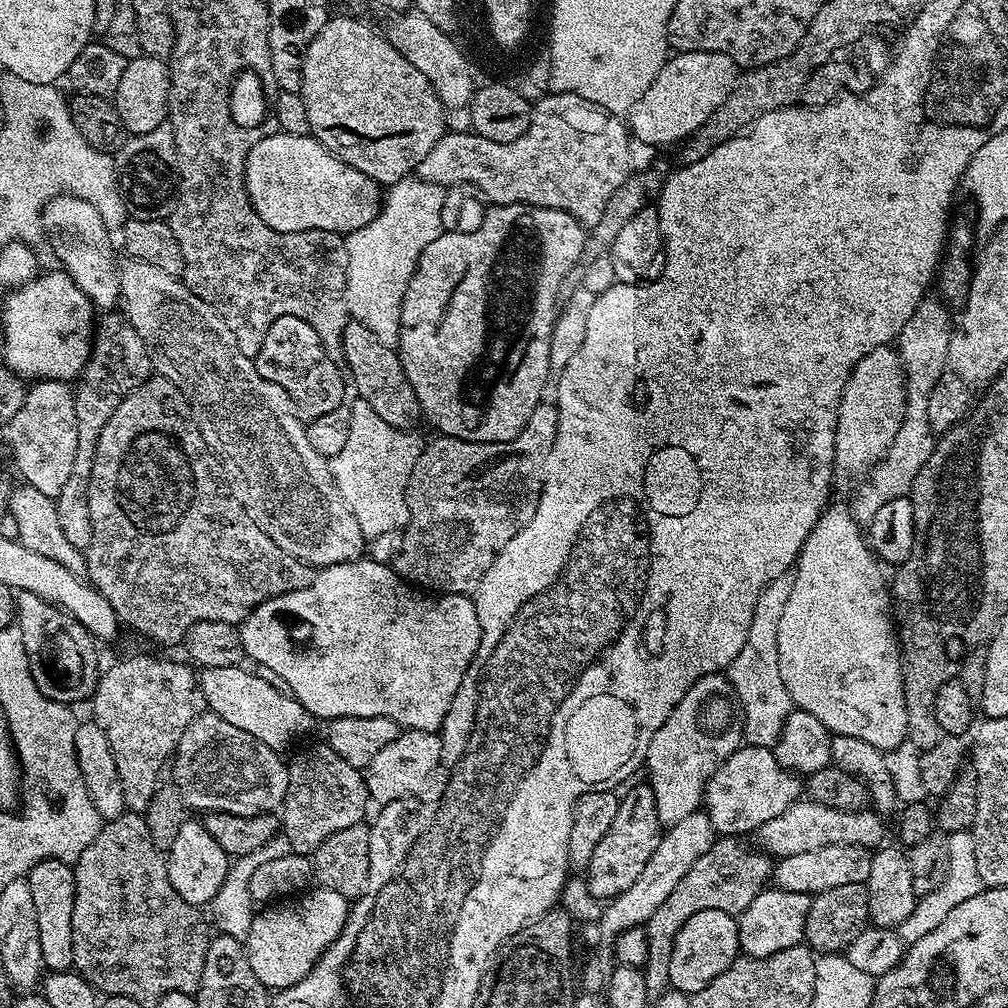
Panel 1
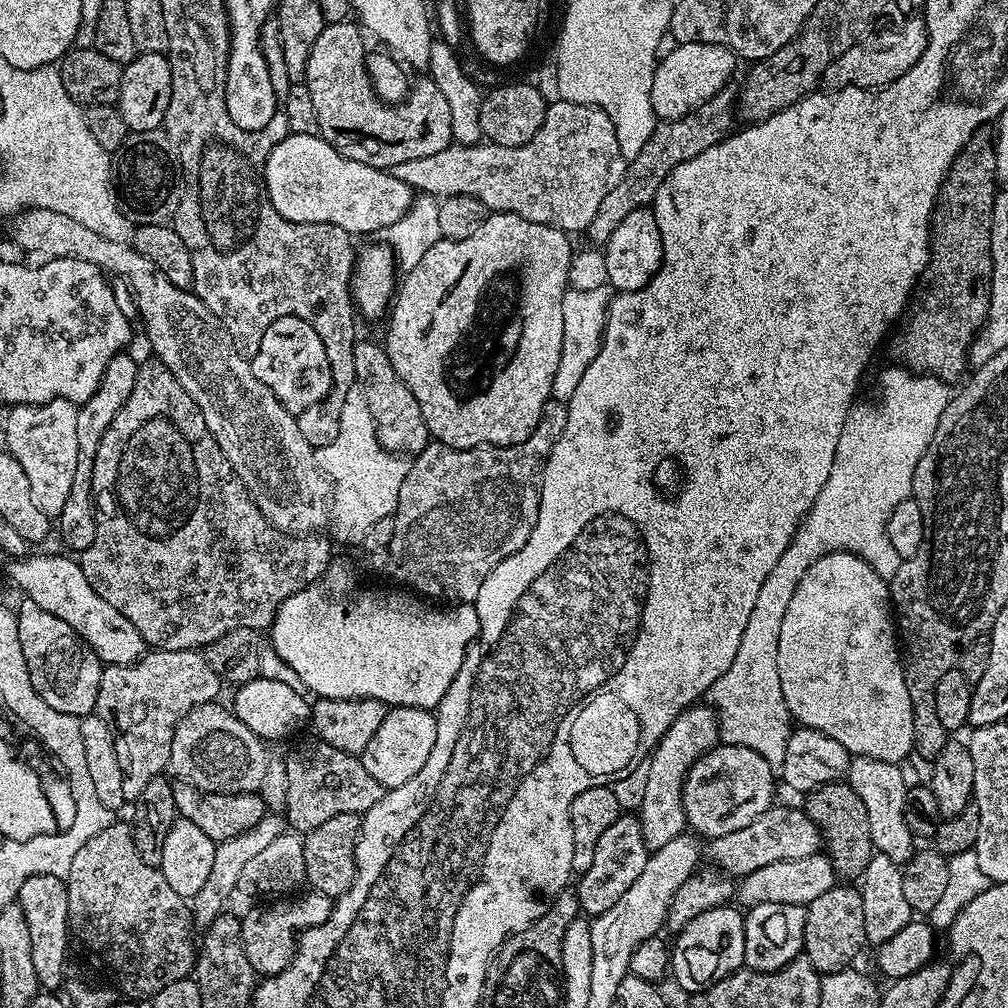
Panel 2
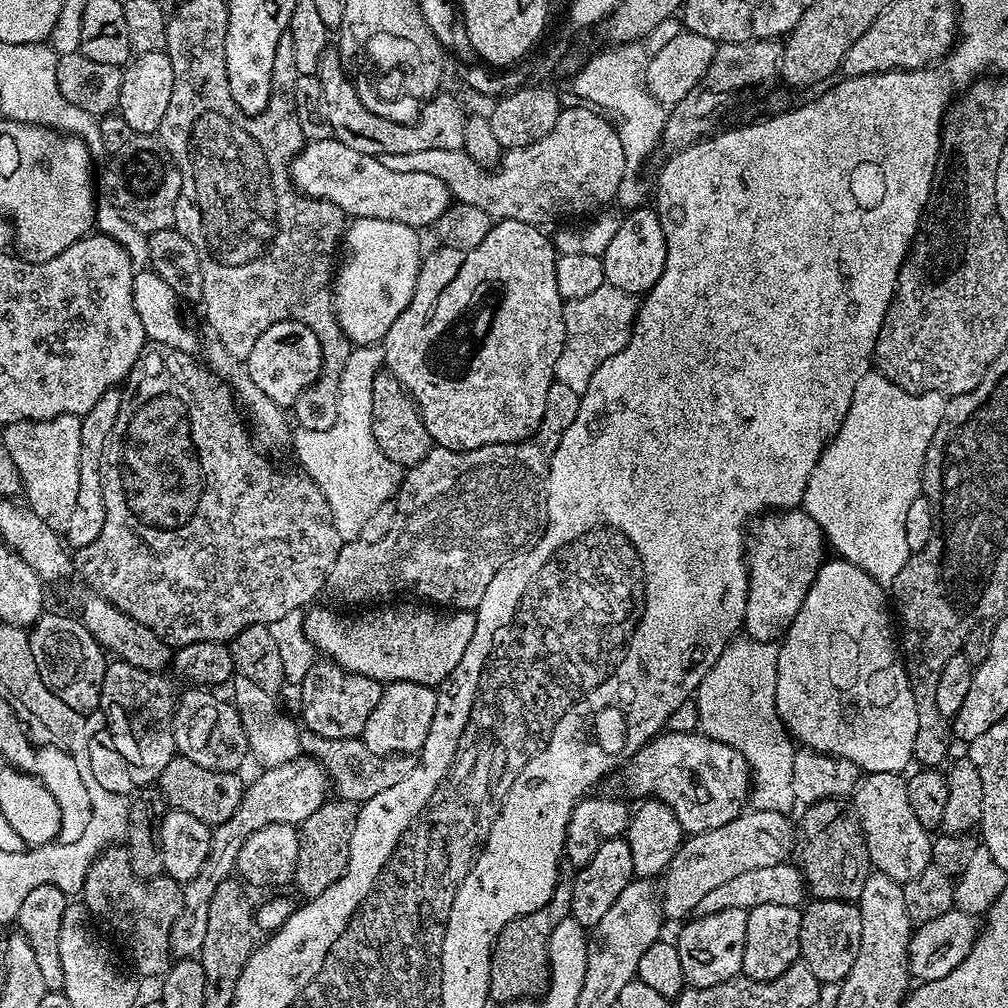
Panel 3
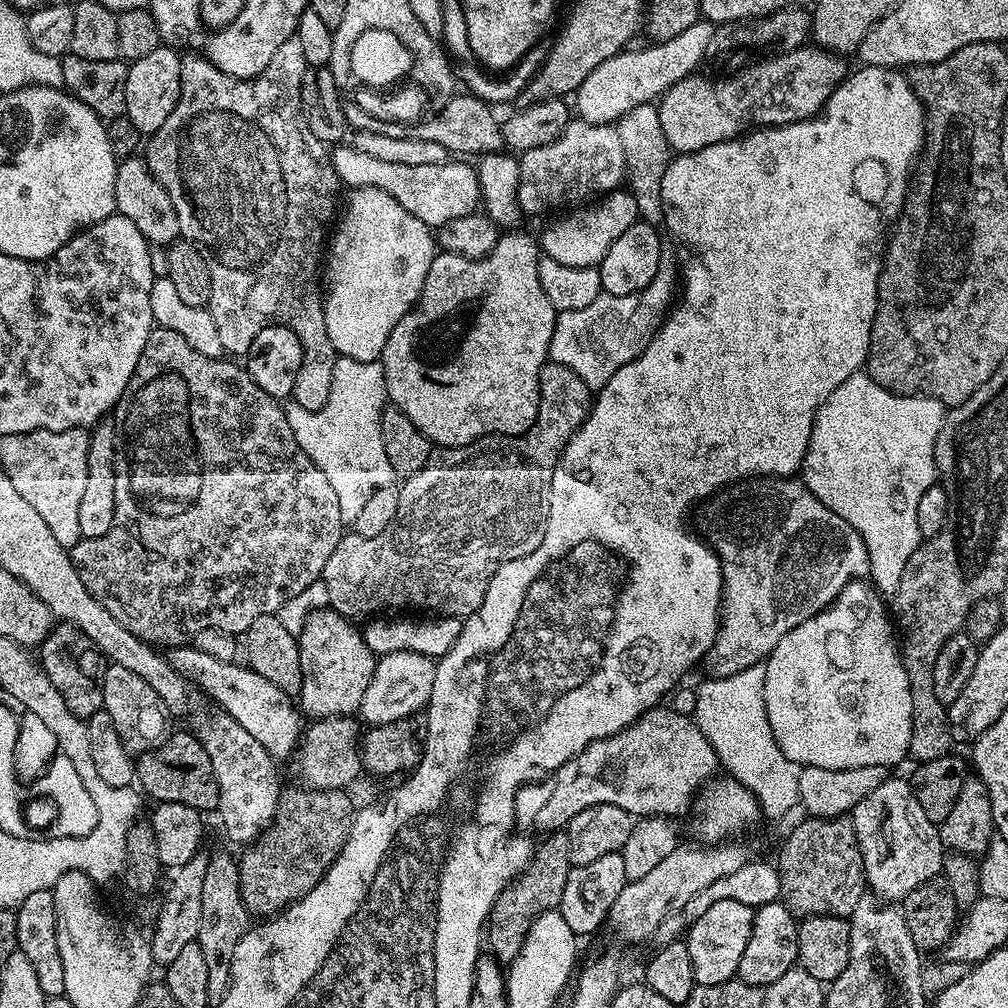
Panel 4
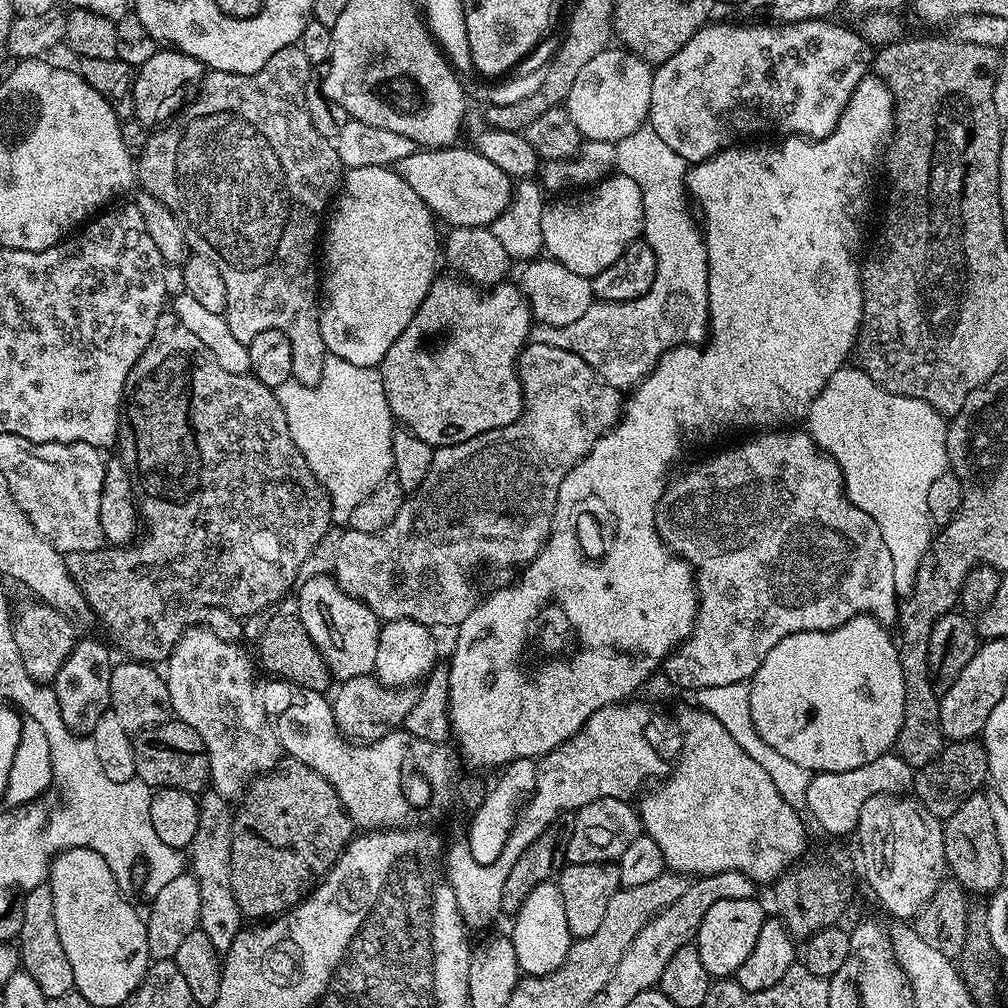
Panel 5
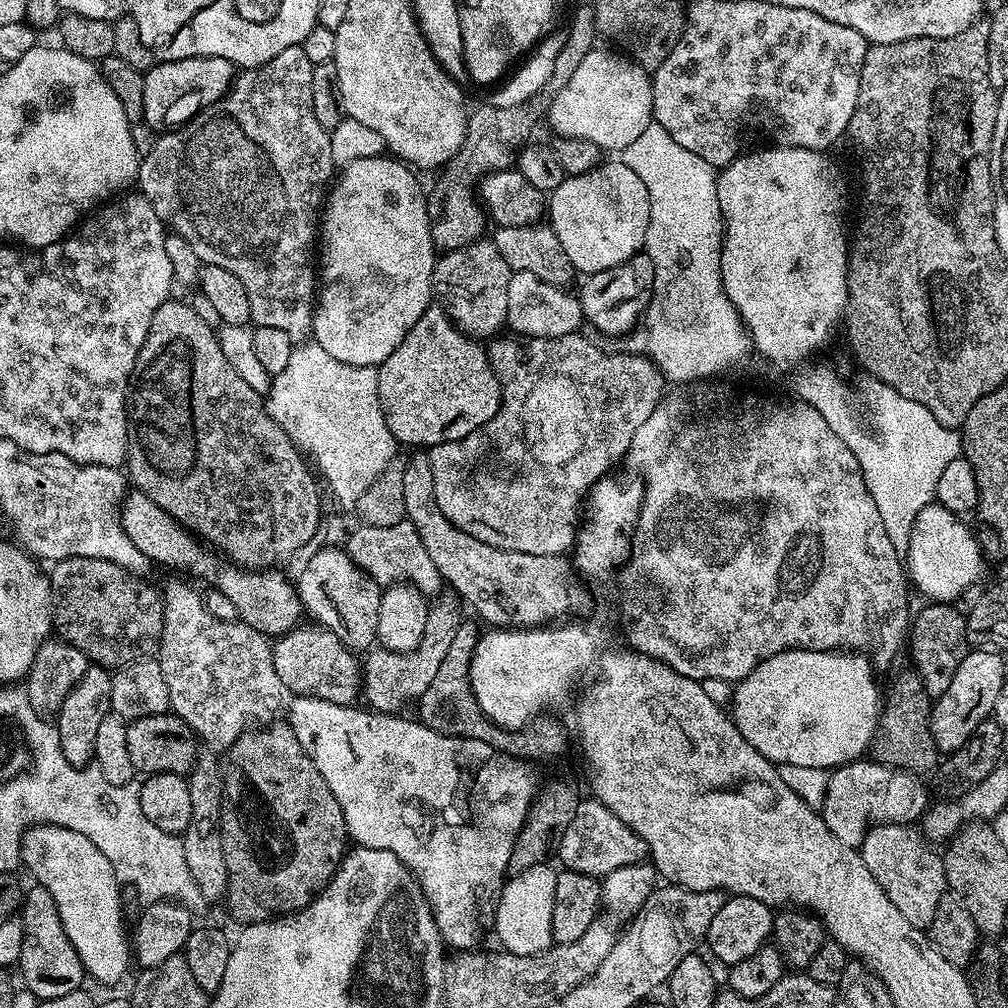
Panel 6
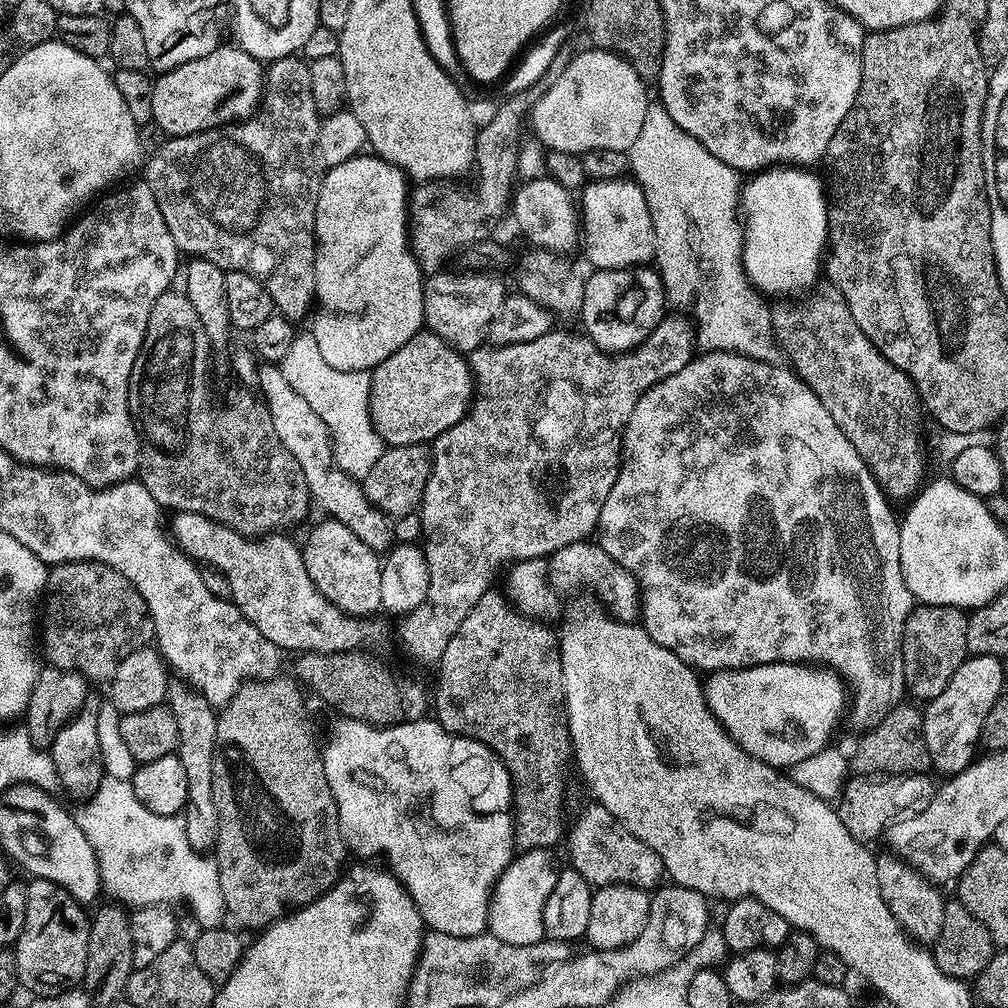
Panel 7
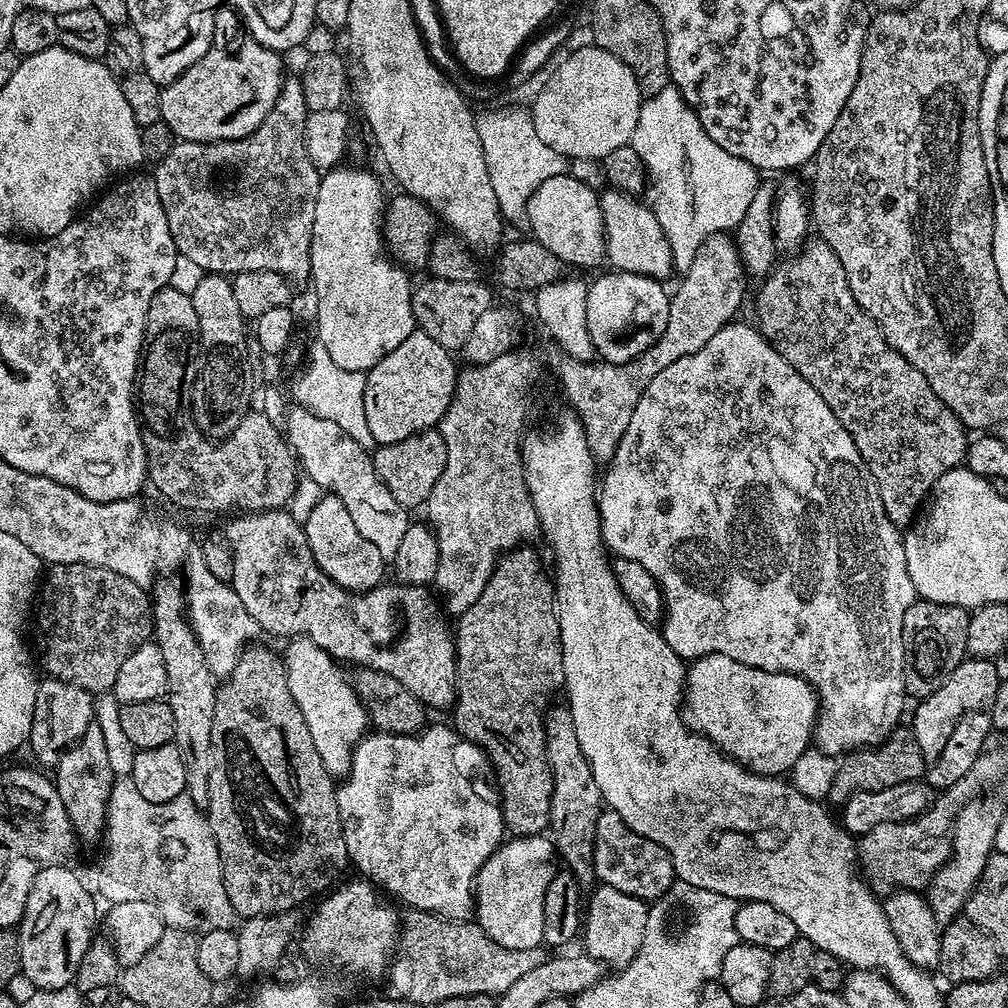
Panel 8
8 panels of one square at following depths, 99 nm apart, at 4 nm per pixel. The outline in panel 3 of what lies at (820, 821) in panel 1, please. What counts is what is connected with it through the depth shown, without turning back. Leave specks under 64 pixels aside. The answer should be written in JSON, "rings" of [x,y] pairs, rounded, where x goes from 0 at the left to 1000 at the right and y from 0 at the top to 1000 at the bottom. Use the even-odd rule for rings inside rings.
{"rings":[[[739,804],[728,812],[728,815],[720,815],[720,819],[712,819],[708,823],[699,825],[688,825],[676,836],[669,851],[657,866],[657,900],[659,908],[664,914],[686,910],[690,904],[692,895],[704,883],[717,879],[724,875],[724,871],[732,871],[732,867],[743,863],[753,863],[756,859],[772,859],[779,856],[787,848],[790,840],[790,822],[787,814],[777,806],[765,806],[764,804]]]}

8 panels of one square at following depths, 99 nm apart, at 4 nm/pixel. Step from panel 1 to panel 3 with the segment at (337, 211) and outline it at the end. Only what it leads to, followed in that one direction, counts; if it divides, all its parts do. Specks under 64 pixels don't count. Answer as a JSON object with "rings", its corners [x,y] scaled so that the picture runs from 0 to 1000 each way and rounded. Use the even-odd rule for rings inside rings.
{"rings":[[[332,137],[328,139],[311,139],[303,142],[290,159],[288,168],[290,182],[295,191],[310,195],[311,198],[326,198],[341,209],[342,215],[383,216],[394,218],[414,228],[432,223],[433,217],[444,207],[446,191],[437,177],[428,173],[395,173],[395,169],[383,169],[376,157],[355,153],[355,149],[347,149],[347,145],[339,145]]]}

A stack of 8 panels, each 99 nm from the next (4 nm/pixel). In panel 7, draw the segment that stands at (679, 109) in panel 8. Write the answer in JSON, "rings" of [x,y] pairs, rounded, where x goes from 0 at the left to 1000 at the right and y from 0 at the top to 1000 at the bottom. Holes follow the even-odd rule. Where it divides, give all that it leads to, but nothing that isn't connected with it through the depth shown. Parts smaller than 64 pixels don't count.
{"rings":[[[654,101],[644,102],[641,121],[637,121],[633,137],[629,137],[627,146],[621,152],[621,163],[641,192],[645,210],[651,210],[648,222],[651,233],[649,262],[659,281],[660,299],[671,306],[683,306],[687,302],[687,310],[690,313],[689,340],[693,344],[695,341],[699,350],[730,349],[733,353],[743,353],[761,361],[774,361],[776,346],[768,328],[768,313],[762,311],[754,300],[755,295],[747,289],[742,275],[738,273],[738,227],[732,217],[736,179],[730,168],[708,157],[696,141],[685,137],[685,133],[676,129]]]}

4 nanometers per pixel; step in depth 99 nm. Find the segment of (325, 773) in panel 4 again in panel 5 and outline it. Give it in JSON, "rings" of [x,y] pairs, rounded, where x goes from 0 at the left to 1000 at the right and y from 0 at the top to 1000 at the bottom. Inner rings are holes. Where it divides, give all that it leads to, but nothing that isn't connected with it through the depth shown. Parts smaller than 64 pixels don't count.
{"rings":[[[369,669],[340,676],[336,682],[337,684],[334,685],[333,690],[330,689],[328,691],[329,707],[338,727],[350,736],[368,736],[379,732],[384,726],[394,725],[400,719],[403,708],[407,708],[407,704],[413,699],[417,691],[416,682],[383,683]]]}

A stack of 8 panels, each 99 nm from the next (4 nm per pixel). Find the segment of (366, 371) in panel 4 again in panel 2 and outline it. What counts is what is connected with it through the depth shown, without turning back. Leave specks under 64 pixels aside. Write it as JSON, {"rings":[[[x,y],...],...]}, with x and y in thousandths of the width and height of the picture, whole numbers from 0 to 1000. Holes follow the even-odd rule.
{"rings":[[[360,384],[348,385],[343,391],[343,399],[339,399],[339,423],[335,435],[331,435],[327,442],[313,445],[313,449],[313,461],[327,481],[328,531],[333,531],[341,540],[357,542],[371,518],[392,509],[395,486],[399,486],[406,461],[400,451],[384,448],[375,438]]]}

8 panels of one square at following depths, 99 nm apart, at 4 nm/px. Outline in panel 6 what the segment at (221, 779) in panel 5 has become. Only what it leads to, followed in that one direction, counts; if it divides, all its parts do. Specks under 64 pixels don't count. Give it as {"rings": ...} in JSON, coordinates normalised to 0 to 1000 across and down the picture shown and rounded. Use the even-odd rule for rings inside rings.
{"rings":[[[171,579],[162,584],[163,624],[159,634],[159,671],[167,686],[170,705],[180,710],[199,735],[210,742],[225,744],[242,729],[255,720],[265,720],[275,713],[274,705],[284,694],[284,685],[276,665],[272,665],[270,639],[267,632],[252,625],[248,620],[232,616],[218,616],[202,600],[198,587],[186,583],[183,579]]]}

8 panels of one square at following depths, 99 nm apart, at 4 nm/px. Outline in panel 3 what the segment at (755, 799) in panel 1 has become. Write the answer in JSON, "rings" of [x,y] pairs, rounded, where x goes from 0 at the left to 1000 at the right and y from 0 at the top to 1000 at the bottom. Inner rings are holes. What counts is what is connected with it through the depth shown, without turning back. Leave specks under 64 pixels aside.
{"rings":[[[660,724],[654,730],[650,730],[644,738],[626,747],[622,754],[623,759],[619,762],[620,784],[625,789],[631,790],[630,792],[650,792],[665,800],[665,804],[669,804],[669,812],[673,812],[680,827],[720,819],[720,815],[728,815],[728,812],[739,805],[743,797],[746,767],[742,764],[740,752],[736,752],[736,748],[728,744],[728,740],[720,740],[693,724],[688,726]]]}

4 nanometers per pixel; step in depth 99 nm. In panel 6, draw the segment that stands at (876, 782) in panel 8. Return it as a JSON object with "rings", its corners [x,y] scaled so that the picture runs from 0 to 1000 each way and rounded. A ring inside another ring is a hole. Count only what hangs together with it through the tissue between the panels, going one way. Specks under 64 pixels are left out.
{"rings":[[[900,665],[885,680],[880,680],[879,693],[875,698],[873,719],[865,733],[864,753],[881,762],[894,762],[896,766],[924,767],[931,758],[931,747],[925,727],[926,691],[919,688],[915,673],[908,665]]]}

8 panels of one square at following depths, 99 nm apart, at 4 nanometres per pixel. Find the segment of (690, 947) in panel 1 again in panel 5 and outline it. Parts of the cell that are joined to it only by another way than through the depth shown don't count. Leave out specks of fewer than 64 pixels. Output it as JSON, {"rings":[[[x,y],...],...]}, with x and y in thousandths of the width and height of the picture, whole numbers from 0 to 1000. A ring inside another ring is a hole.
{"rings":[[[716,891],[716,895],[708,895],[708,899],[700,903],[700,911],[696,911],[696,919],[692,919],[688,936],[703,968],[729,969],[732,958],[736,958],[744,942],[748,942],[748,934],[760,912],[758,901],[752,894],[750,891]]]}

